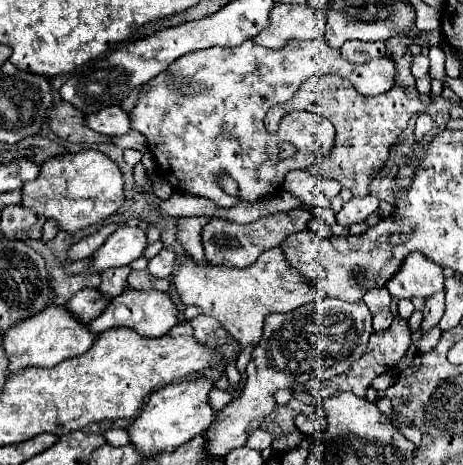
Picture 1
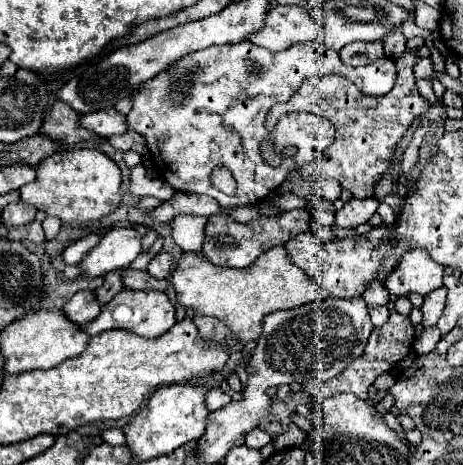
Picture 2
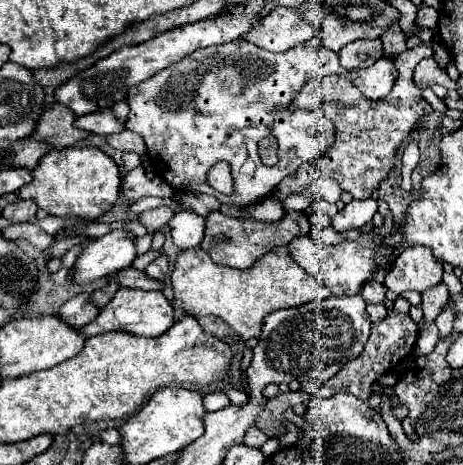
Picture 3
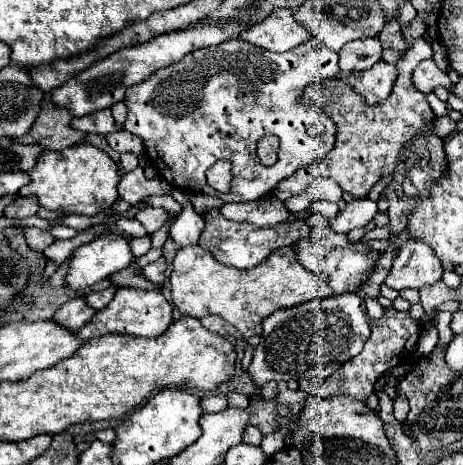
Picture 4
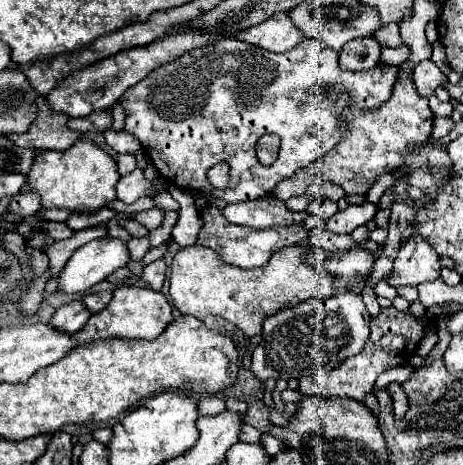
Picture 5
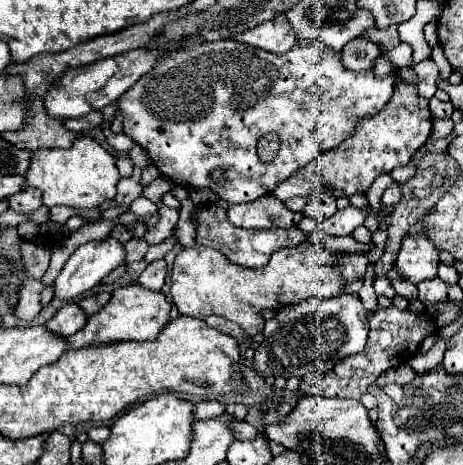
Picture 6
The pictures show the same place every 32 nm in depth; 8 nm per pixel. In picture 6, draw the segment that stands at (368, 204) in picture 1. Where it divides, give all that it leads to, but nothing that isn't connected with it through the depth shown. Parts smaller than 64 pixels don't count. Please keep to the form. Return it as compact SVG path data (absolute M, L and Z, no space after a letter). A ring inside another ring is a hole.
M348 206L344 210L338 210L334 216L330 216L328 220L320 222L320 230L332 234L332 236L346 236L346 234L352 234L358 226L364 224L364 220L372 214L370 206L360 210L360 208L354 208L354 206Z

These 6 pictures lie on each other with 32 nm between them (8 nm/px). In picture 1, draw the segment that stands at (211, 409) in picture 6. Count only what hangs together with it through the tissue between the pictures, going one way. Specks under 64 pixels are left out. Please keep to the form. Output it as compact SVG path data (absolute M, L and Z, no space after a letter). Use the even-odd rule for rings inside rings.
M214 388L214 392L210 392L210 404L212 404L212 408L216 408L216 410L222 410L224 406L228 406L230 400L232 400L232 394L230 394L228 390L218 390L218 388Z

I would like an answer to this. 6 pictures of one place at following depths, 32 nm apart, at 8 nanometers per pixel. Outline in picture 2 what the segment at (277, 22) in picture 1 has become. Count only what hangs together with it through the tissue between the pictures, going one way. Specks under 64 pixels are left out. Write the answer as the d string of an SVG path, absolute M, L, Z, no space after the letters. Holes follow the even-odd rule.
M274 6L268 12L266 26L250 36L250 42L268 50L284 50L290 44L322 38L322 24L302 6Z

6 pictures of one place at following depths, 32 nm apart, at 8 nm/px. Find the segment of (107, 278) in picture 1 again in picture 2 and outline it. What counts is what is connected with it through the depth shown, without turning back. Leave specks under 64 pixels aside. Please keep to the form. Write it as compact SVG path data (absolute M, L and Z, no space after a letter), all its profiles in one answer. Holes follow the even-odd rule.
M112 270L112 272L104 274L104 284L96 290L96 298L98 298L102 304L108 304L108 302L124 288L124 282L122 282L124 272L126 272L126 270Z

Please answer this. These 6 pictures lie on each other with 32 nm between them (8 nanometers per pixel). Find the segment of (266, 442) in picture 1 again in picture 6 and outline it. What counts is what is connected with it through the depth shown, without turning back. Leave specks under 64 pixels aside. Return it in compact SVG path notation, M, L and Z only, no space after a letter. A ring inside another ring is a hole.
M236 422L234 432L236 432L238 440L254 440L258 436L258 430L254 426L250 426L248 422Z

